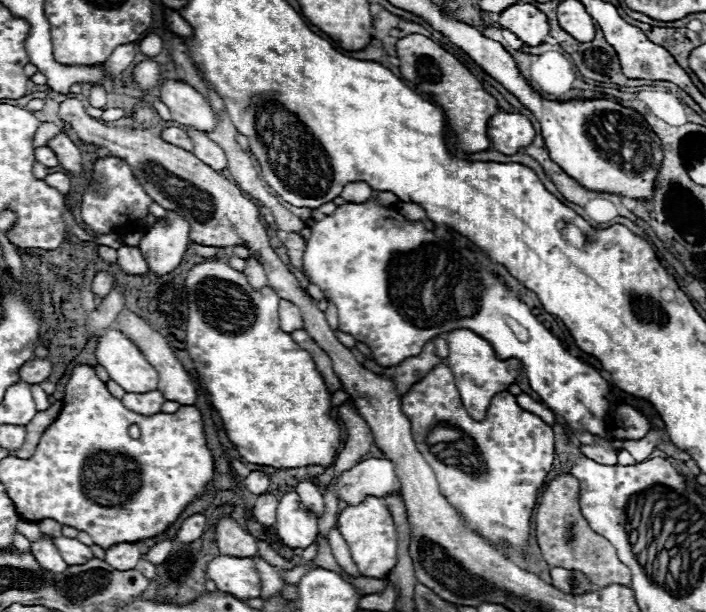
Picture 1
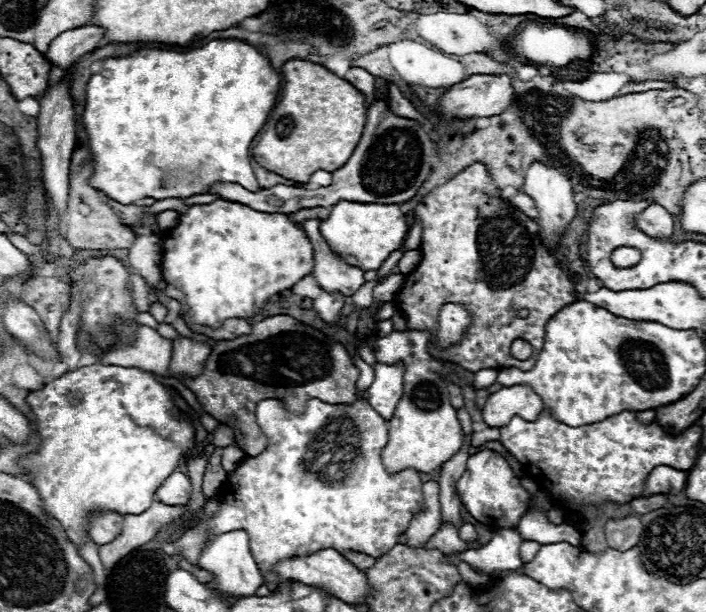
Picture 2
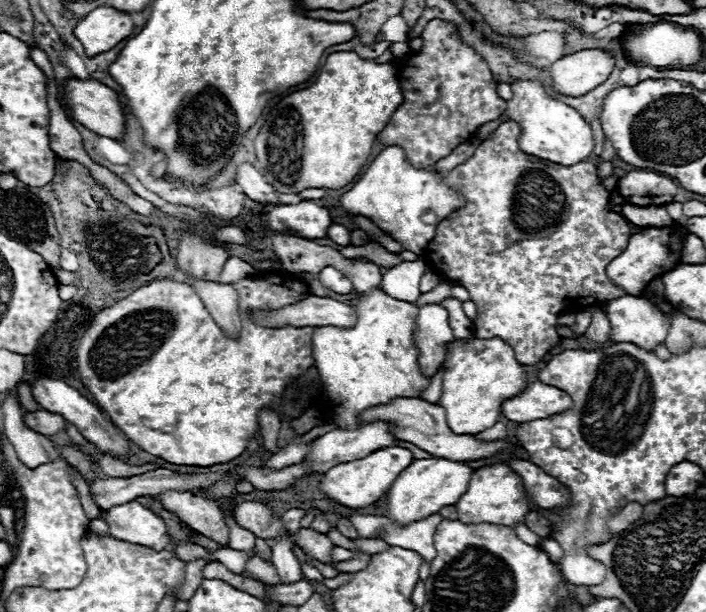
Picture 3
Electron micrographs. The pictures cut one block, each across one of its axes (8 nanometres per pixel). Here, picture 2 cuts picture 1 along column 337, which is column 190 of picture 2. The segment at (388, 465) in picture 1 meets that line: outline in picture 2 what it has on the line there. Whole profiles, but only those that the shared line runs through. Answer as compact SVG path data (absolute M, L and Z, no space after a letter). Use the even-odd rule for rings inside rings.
M174 472L168 476L168 480L156 490L154 498L158 502L168 502L170 506L178 506L178 504L186 504L192 492L192 484L190 478L182 472Z

